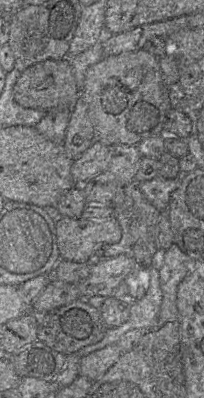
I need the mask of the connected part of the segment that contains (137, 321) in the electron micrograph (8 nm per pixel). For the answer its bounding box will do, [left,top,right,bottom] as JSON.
[76,264,162,357]

